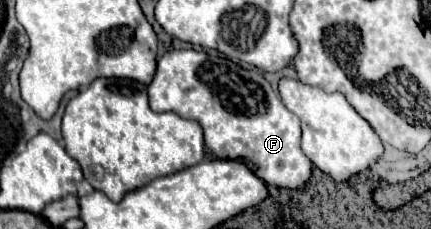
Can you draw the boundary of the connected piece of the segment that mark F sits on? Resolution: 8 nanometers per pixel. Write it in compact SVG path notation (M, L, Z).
M179 49L169 51L157 61L157 73L149 83L149 105L157 113L173 111L183 119L197 121L205 135L205 145L219 159L245 159L257 167L257 175L279 189L301 189L311 179L313 163L301 151L301 121L271 89L263 75L255 69L243 69L221 55L207 55L205 51Z

